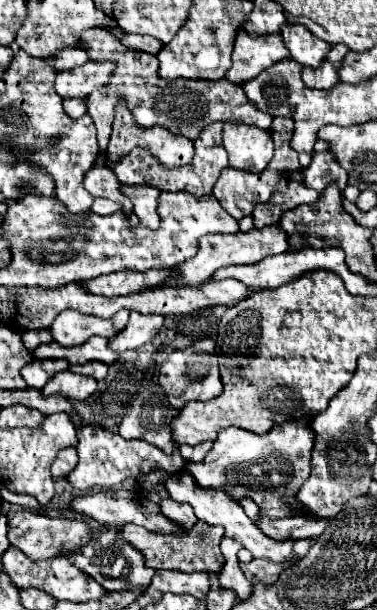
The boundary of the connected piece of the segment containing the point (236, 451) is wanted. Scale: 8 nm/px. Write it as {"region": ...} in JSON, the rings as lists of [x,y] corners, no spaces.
{"region":[[[303,416],[301,420],[287,420],[281,424],[275,424],[271,432],[267,434],[253,434],[241,428],[223,428],[219,432],[219,438],[215,440],[211,452],[207,454],[207,460],[203,464],[191,464],[191,474],[203,488],[223,488],[233,500],[239,496],[249,496],[267,518],[287,518],[287,516],[307,516],[309,512],[303,504],[297,500],[297,492],[301,490],[303,482],[311,476],[311,450],[315,442],[315,432],[311,428],[311,416]]]}

